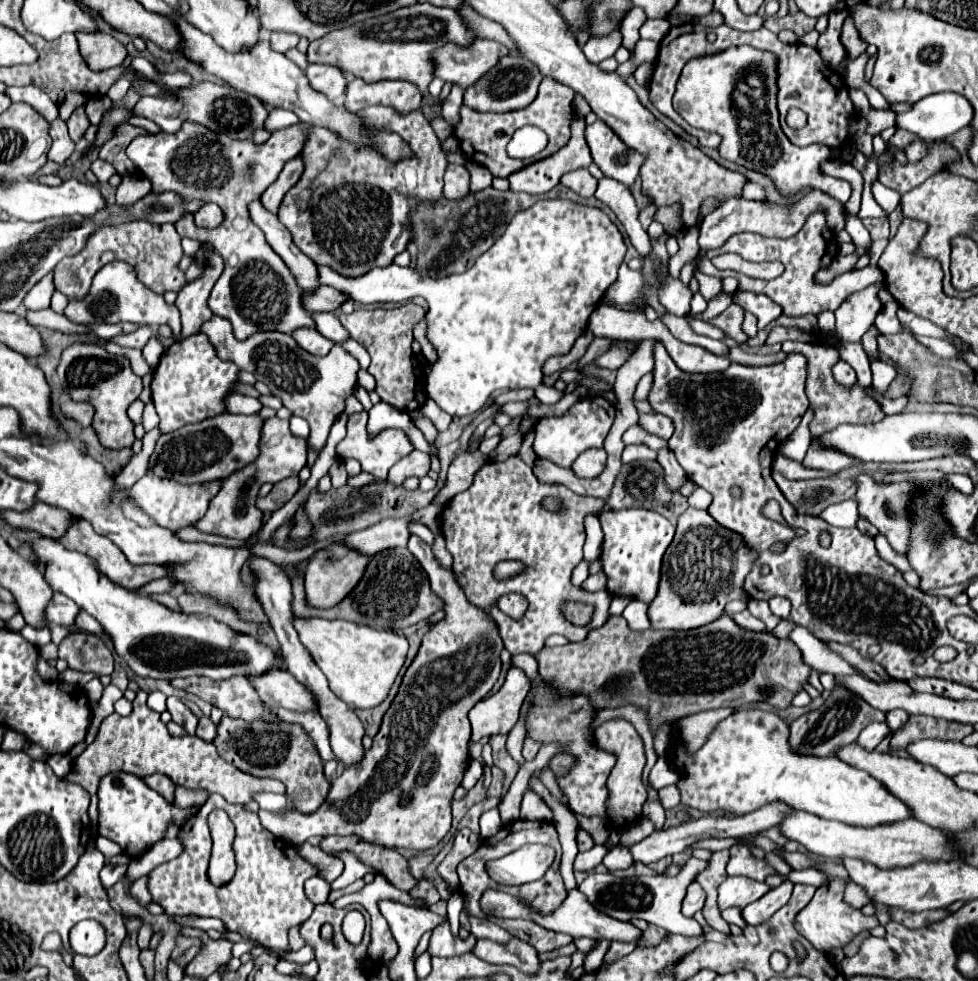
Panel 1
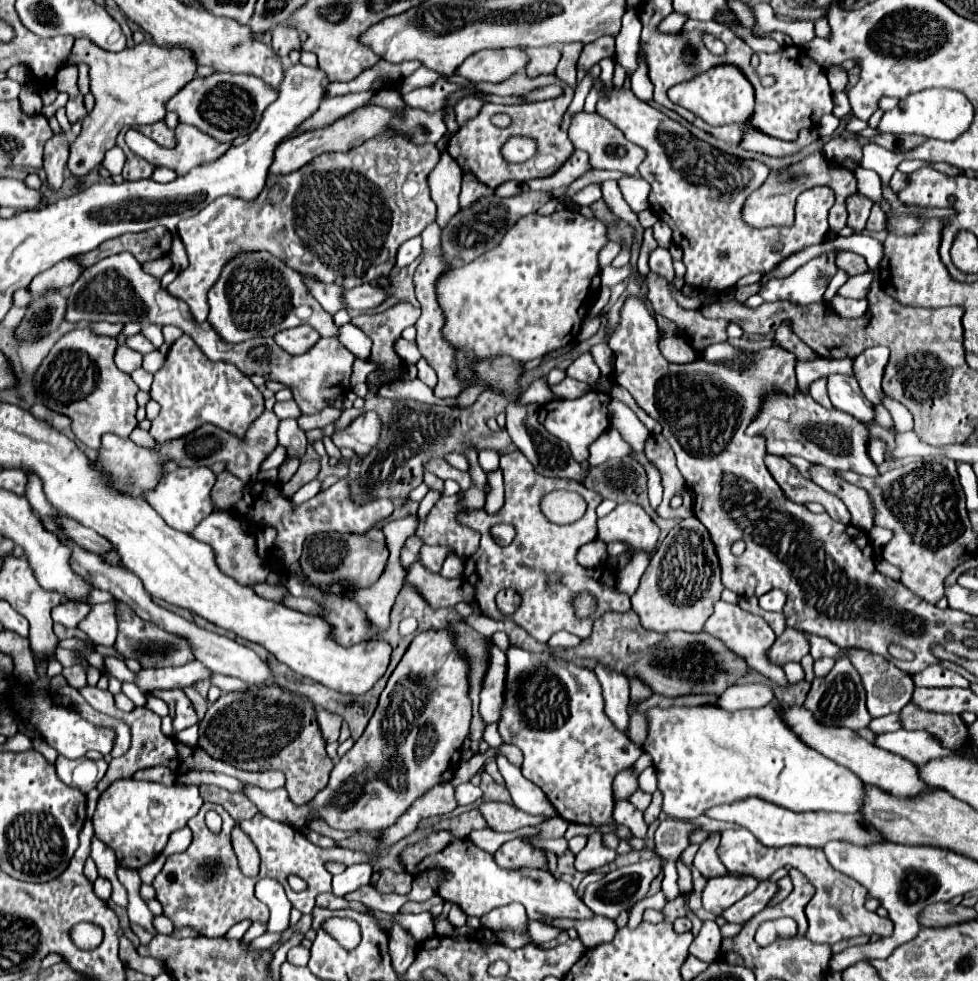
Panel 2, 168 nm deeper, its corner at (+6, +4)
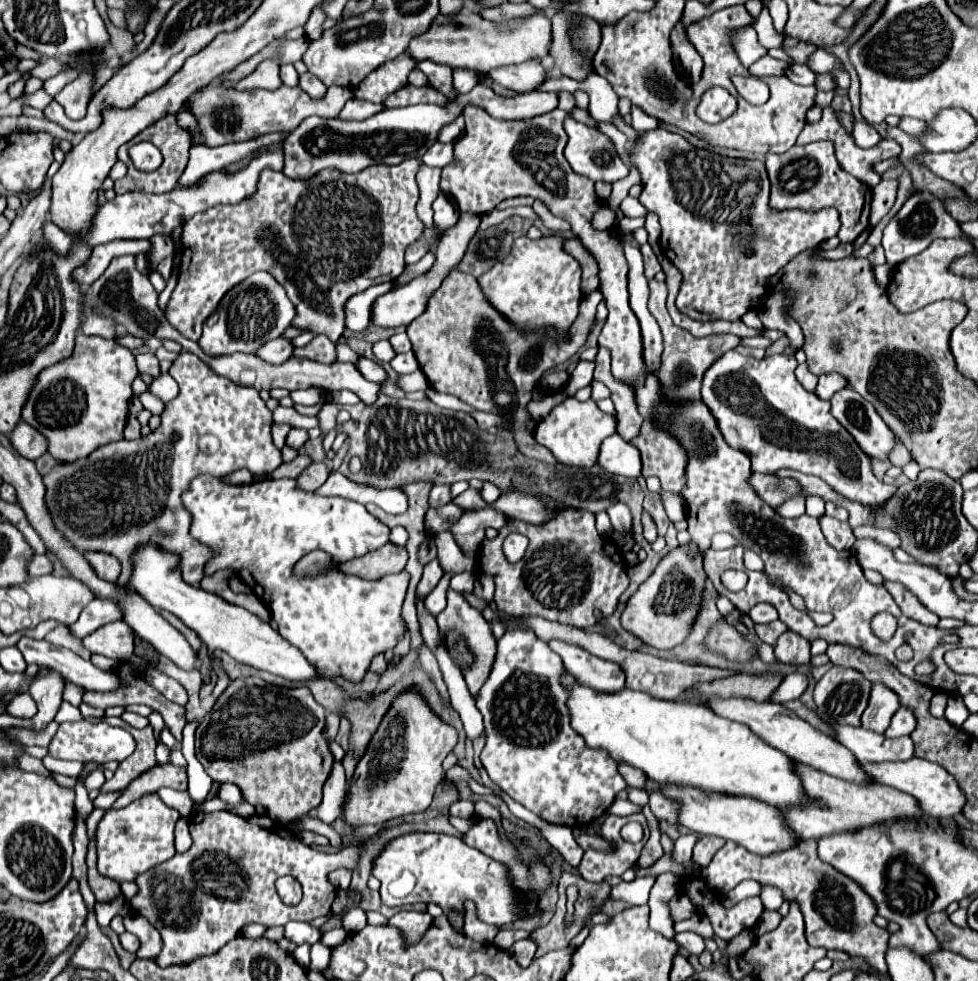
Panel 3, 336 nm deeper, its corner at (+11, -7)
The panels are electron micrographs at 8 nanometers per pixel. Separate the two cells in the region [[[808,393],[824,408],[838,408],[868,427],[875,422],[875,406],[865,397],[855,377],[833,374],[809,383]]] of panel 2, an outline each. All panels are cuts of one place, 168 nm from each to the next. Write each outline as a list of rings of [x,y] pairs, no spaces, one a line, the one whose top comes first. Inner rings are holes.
[[[835,373],[827,379],[832,407],[847,412],[866,427],[875,422],[875,406],[865,397],[855,377]]]
[[[826,377],[818,378],[814,382],[809,383],[808,393],[824,408],[830,409],[832,407],[832,402],[828,395],[828,379]]]

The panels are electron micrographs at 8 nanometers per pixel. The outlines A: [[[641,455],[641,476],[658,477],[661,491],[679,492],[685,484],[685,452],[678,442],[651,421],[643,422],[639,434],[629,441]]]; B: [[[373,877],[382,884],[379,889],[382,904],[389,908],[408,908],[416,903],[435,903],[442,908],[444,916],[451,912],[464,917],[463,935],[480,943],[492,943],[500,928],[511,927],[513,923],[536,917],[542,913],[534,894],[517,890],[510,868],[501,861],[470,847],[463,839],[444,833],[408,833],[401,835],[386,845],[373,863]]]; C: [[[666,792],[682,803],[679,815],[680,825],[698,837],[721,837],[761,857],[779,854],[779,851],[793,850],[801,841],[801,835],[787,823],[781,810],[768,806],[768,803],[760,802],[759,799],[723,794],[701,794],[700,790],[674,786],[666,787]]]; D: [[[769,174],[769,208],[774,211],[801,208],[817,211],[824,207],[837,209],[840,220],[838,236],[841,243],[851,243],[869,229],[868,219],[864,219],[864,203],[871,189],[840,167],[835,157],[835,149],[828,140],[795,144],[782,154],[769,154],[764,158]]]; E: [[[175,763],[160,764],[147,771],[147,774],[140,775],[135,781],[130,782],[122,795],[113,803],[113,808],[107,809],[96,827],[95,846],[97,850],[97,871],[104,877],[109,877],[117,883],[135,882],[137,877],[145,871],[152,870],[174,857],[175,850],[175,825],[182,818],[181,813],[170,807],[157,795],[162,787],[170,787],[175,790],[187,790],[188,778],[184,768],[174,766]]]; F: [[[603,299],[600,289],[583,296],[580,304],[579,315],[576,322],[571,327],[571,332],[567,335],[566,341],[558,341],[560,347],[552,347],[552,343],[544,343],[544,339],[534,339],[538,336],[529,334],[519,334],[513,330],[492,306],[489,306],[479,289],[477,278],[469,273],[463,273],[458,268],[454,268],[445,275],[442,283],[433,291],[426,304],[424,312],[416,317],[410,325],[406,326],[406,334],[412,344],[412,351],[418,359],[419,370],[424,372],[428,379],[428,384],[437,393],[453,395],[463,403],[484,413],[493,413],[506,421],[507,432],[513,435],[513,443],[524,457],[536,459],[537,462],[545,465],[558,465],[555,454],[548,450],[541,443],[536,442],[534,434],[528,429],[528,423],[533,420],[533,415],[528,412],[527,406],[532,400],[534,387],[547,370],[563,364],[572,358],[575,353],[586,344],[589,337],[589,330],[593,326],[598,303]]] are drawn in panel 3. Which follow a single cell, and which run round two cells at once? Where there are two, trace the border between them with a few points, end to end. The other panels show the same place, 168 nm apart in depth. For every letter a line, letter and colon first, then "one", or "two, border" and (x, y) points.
A: one
B: two, border (464, 916), (465, 905), (469, 901), (480, 921), (499, 928)
C: one
D: one
E: two, border (156, 793), (143, 794), (121, 807), (113, 808)
F: one

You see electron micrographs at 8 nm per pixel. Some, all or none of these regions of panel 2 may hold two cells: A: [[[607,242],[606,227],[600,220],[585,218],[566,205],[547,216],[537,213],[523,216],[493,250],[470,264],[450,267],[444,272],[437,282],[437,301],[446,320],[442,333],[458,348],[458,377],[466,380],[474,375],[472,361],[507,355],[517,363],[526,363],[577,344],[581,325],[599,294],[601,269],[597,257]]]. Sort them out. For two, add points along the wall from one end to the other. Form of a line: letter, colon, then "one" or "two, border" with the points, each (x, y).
A: one

